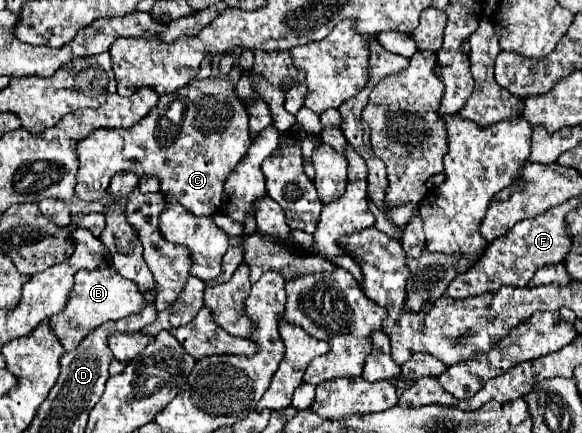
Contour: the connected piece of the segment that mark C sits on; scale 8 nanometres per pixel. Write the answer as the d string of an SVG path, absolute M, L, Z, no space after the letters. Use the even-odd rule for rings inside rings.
M207 77L207 79L195 79L187 83L183 89L179 89L173 95L163 95L157 103L157 107L147 113L137 125L129 129L95 129L77 145L79 155L79 173L77 173L77 185L75 195L83 201L99 201L109 187L109 181L115 173L135 173L137 177L153 175L159 179L161 193L175 197L179 205L183 205L189 213L195 215L213 215L219 211L221 195L223 195L223 183L229 177L231 169L243 159L247 149L251 147L249 139L249 125L247 125L247 113L241 109L241 101L237 97L237 89L231 77ZM181 99L183 101L183 119L179 123L171 123L165 113L169 105Z

